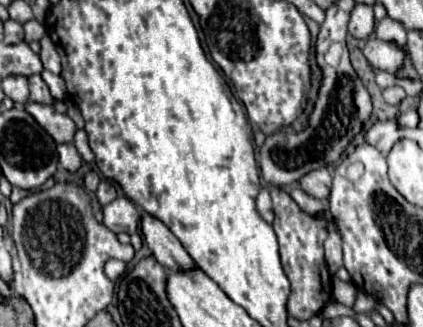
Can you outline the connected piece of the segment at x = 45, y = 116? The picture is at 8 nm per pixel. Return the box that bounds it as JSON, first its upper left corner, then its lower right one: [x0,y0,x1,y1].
[26,102,76,142]

